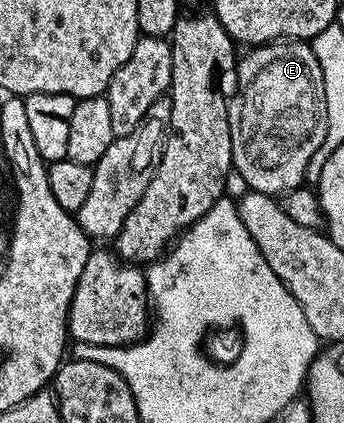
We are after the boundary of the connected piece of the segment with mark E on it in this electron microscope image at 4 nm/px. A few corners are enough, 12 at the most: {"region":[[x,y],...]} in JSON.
{"region":[[307,40],[237,62],[233,169],[254,193],[304,185],[325,140]]}

